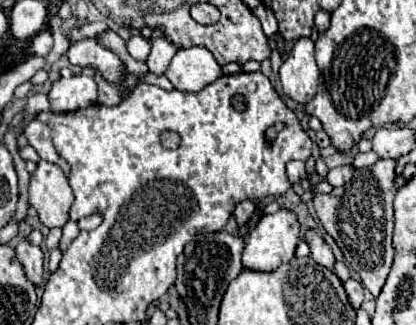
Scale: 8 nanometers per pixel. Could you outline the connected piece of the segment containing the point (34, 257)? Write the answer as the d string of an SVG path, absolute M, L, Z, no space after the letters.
M22 237L16 245L16 255L18 255L18 261L24 265L28 279L34 281L34 285L38 287L42 281L42 263L44 263L42 249L38 245L32 245L28 237Z

